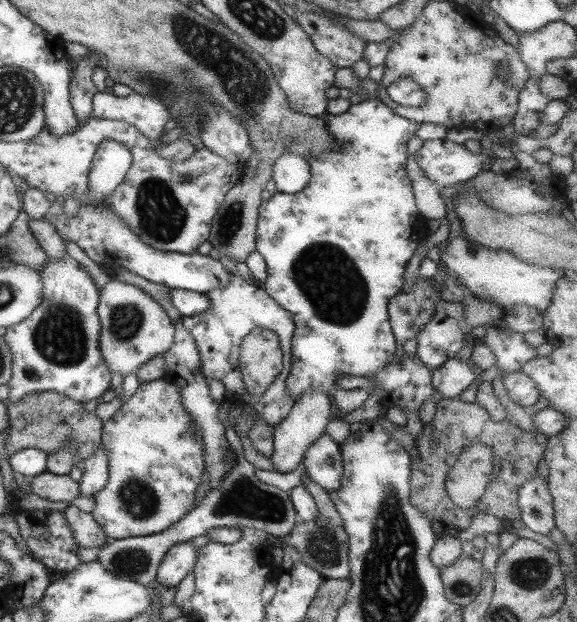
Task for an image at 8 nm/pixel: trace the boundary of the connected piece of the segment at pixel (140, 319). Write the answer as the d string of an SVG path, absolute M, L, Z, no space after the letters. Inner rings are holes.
M109 280L100 291L96 307L99 322L98 350L107 369L114 374L135 373L140 366L168 350L173 341L173 323L164 309L131 284Z

